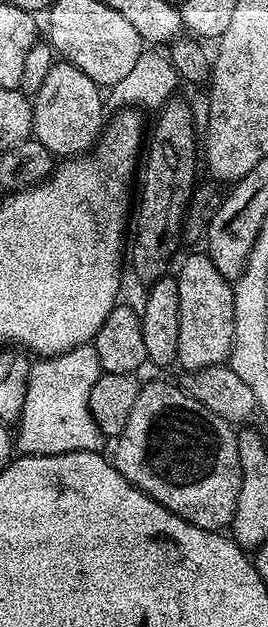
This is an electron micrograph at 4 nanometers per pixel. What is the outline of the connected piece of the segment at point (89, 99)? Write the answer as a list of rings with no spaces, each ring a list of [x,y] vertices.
[[[64,59],[58,60],[51,71],[47,71],[47,79],[43,79],[43,87],[39,87],[32,104],[32,136],[43,143],[49,153],[61,159],[88,153],[97,144],[107,121],[102,86],[96,85],[91,78],[83,75],[83,71],[79,71],[79,67]]]

